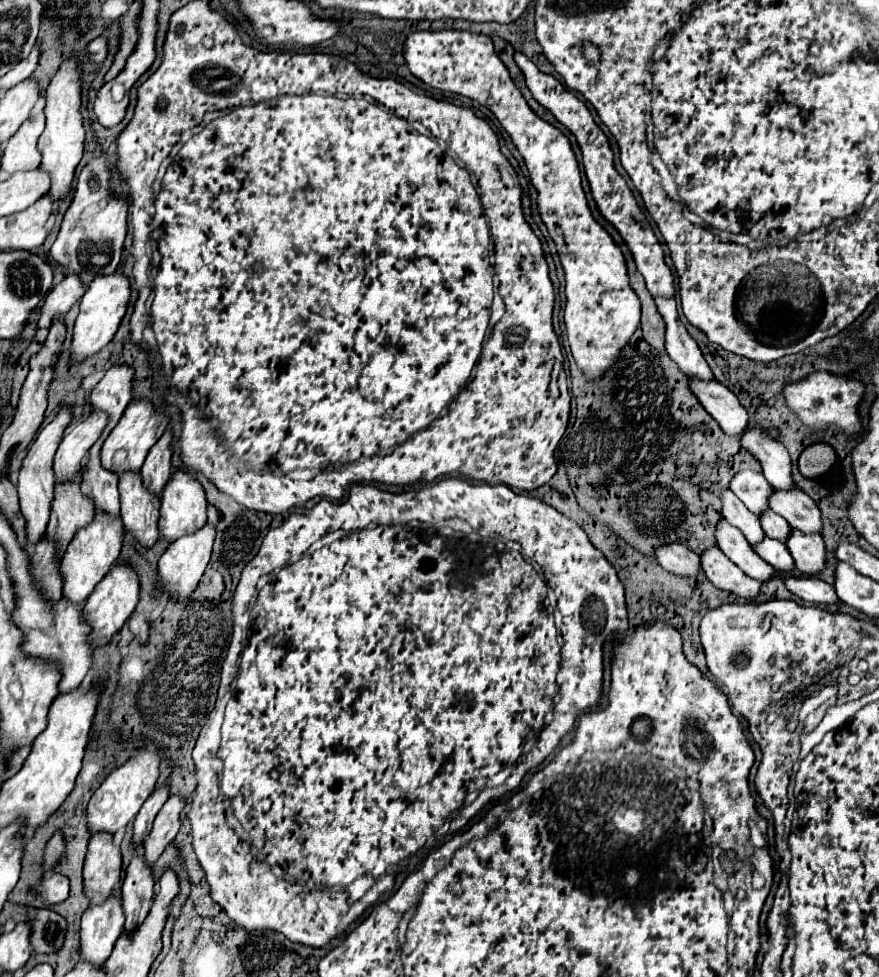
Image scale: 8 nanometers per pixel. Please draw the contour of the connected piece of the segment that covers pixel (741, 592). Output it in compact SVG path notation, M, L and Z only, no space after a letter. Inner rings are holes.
M715 546L703 550L701 568L711 584L719 590L733 592L741 598L755 598L759 592L761 582L745 576L745 572L731 564L731 560L727 560L727 556L723 556L723 552L719 552L719 548Z

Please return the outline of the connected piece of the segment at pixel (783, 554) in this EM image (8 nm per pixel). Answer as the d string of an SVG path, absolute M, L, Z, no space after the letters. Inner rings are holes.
M765 538L763 544L753 544L751 546L767 564L771 564L779 572L793 572L795 562L791 560L791 554L787 552L785 544L779 544L779 540Z

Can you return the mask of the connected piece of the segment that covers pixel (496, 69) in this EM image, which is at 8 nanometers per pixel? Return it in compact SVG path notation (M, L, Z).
M417 30L403 42L403 58L411 74L421 82L437 90L467 96L487 106L511 136L515 148L525 160L531 184L537 190L541 220L557 244L563 264L567 296L563 320L571 354L589 380L599 380L613 366L621 348L639 328L641 304L629 286L627 266L619 246L591 216L581 188L579 164L569 140L561 134L561 130L541 120L529 108L523 94L513 84L509 70L495 54L489 36L463 30Z

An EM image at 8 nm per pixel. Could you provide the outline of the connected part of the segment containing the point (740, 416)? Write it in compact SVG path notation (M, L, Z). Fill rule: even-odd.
M687 376L691 392L703 408L719 422L723 432L741 436L747 428L747 412L739 404L737 396L717 380L699 380L695 376Z

